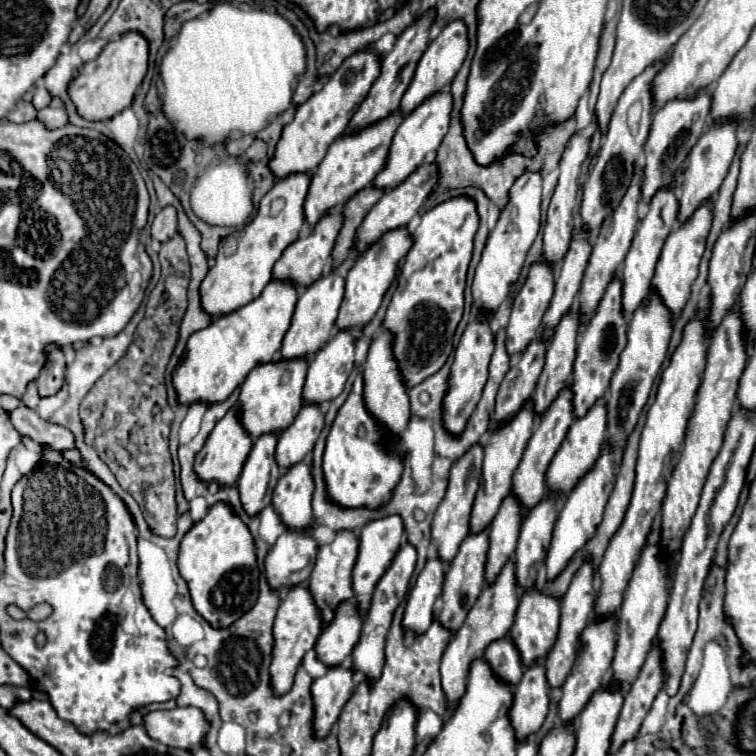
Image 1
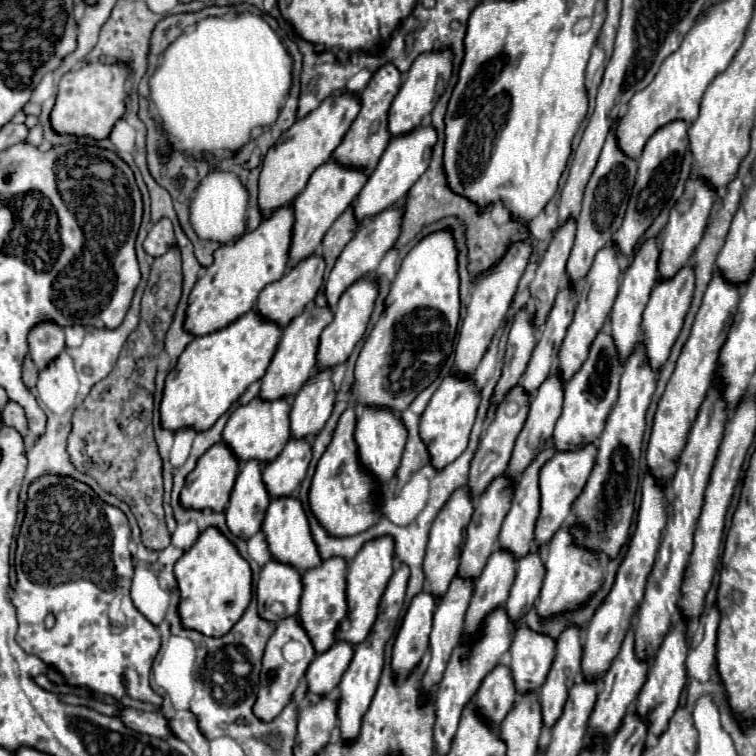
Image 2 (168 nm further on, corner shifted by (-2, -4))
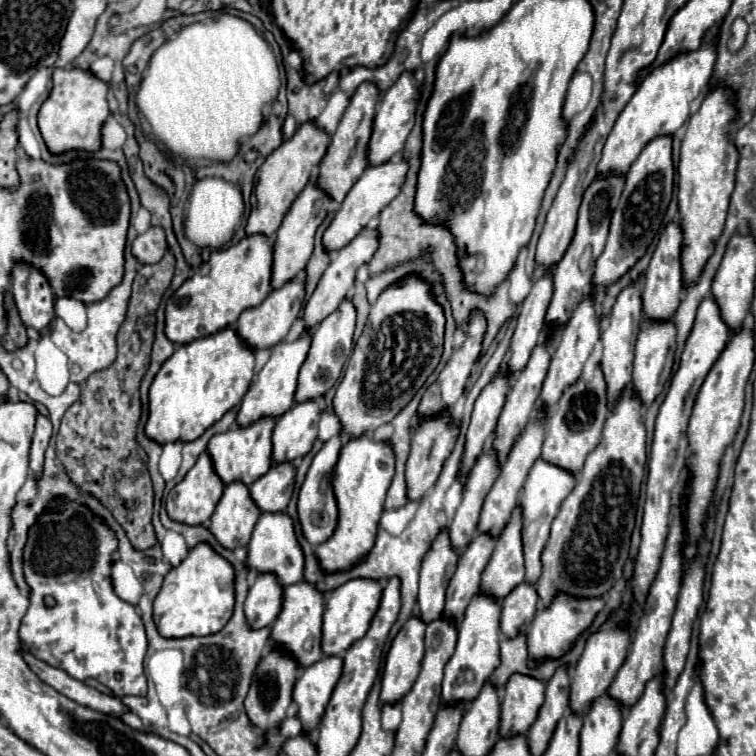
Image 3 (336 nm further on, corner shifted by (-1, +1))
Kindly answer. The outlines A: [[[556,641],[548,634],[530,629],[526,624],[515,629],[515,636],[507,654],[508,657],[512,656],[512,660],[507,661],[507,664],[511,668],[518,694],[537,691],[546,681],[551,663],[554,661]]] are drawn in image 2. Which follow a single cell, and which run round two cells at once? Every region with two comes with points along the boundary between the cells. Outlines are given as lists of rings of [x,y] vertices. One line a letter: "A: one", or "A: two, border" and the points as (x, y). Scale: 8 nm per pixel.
A: one

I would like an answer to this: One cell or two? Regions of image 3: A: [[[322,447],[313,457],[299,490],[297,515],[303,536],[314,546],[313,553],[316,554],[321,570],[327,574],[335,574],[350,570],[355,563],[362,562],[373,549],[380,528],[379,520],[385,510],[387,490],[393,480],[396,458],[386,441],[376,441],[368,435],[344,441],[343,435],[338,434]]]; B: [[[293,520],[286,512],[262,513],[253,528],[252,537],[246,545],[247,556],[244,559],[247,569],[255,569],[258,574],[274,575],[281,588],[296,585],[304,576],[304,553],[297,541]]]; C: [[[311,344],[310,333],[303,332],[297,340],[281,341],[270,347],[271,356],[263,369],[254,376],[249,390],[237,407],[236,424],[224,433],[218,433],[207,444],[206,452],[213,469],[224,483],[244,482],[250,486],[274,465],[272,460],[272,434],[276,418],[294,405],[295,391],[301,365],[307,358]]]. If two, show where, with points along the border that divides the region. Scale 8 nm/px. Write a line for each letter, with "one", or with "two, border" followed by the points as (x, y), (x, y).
A: two, border (343, 440), (331, 478), (332, 492), (337, 507), (336, 527), (326, 540), (314, 546)
B: one
C: two, border (275, 418), (266, 414), (251, 424), (236, 425)

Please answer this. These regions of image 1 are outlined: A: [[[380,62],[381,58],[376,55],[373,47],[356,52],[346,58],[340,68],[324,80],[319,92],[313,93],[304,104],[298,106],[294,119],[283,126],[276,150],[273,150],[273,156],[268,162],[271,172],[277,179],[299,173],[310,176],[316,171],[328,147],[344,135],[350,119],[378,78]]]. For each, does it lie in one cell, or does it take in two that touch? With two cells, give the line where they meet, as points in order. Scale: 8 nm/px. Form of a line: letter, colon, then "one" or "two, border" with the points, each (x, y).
A: one

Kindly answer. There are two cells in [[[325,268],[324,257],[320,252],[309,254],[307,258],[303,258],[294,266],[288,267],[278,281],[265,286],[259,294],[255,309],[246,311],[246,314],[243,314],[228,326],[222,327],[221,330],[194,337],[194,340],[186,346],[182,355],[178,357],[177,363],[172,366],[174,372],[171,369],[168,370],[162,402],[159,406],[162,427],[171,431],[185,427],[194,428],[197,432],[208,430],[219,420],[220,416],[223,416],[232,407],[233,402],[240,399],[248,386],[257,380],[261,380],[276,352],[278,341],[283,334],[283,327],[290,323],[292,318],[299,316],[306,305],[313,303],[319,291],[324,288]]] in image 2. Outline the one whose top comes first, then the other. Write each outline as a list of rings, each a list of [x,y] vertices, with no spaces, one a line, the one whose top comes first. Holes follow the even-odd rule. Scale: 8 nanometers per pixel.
[[[320,252],[309,254],[294,266],[288,267],[282,278],[278,281],[266,285],[258,297],[255,310],[258,310],[264,318],[278,322],[280,327],[285,327],[292,318],[299,316],[300,313],[314,302],[315,297],[324,288],[324,269],[326,264]]]
[[[252,309],[221,330],[194,337],[172,366],[174,372],[168,370],[159,406],[162,427],[171,431],[190,427],[197,432],[211,428],[248,386],[264,377],[282,334],[278,322]]]

